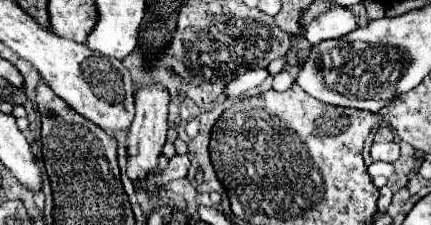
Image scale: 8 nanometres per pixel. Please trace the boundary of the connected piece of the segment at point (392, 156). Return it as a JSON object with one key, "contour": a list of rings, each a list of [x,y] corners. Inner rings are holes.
{"contour":[[[374,143],[370,149],[370,155],[374,161],[384,161],[384,163],[394,163],[400,157],[400,147],[398,143]]]}

